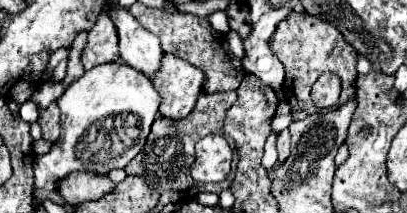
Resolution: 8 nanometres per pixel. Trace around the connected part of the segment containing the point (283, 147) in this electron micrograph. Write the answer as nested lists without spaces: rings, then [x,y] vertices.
[[[283,131],[279,137],[277,137],[277,153],[279,153],[279,161],[283,163],[287,157],[289,157],[289,131]]]

